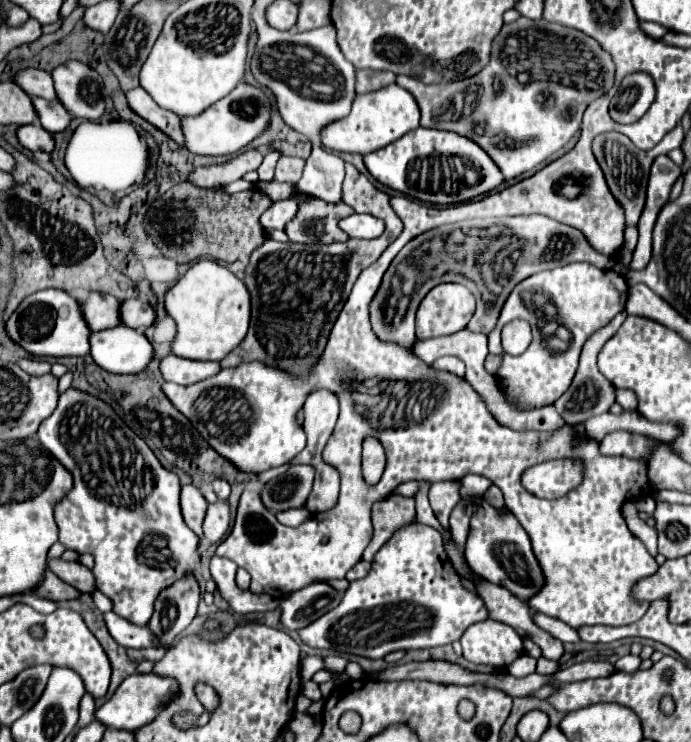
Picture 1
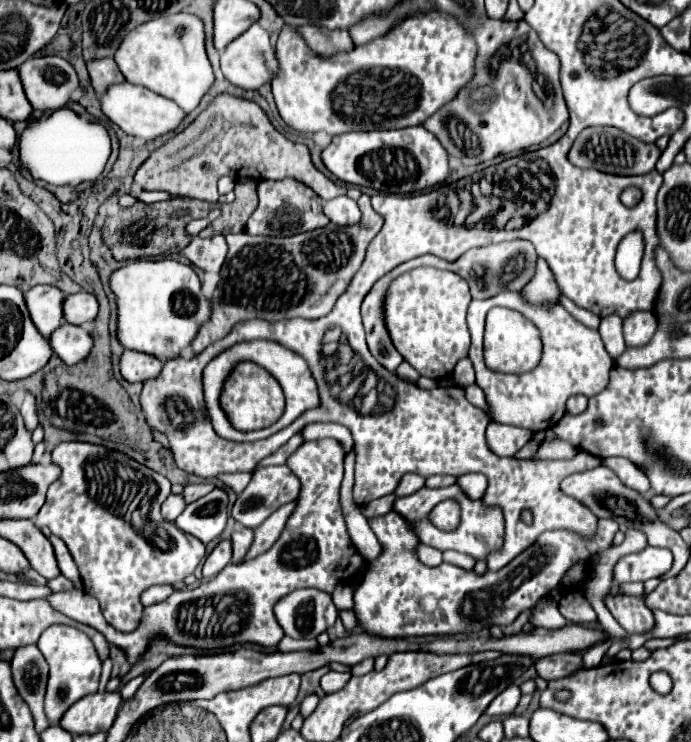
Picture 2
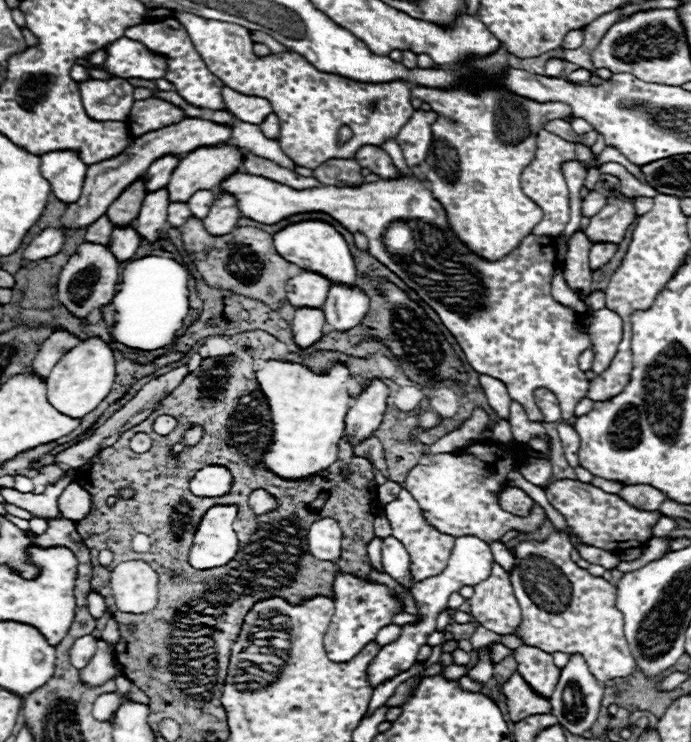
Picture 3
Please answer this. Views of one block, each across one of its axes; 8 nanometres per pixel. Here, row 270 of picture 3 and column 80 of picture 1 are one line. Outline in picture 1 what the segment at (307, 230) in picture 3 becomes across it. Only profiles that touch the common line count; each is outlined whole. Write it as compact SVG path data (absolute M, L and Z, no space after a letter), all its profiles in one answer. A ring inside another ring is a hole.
M40 290L26 296L16 312L6 322L6 334L12 342L22 346L32 356L60 358L60 356L86 356L90 328L84 324L84 316L78 302L60 290Z

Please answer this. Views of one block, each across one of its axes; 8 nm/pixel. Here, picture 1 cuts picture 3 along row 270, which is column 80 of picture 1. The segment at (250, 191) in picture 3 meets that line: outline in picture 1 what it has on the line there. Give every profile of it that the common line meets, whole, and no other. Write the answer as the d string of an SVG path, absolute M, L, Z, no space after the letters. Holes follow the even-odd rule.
M70 388L58 400L58 408L46 418L38 430L40 444L72 474L72 490L54 506L54 518L60 532L60 542L68 550L94 554L96 588L112 600L112 610L136 626L146 626L154 614L158 594L186 574L194 574L200 564L198 536L184 524L180 512L180 480L176 474L162 468L158 458L136 436L108 404Z

